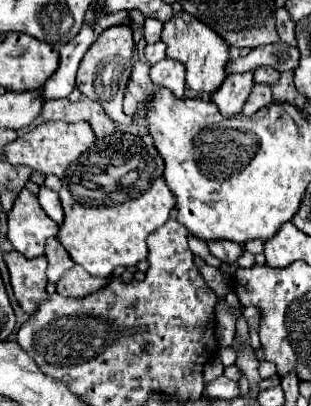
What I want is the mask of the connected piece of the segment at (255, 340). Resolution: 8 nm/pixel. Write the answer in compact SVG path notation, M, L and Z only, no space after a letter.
M252 306L245 307L242 310L242 314L248 323L251 348L253 348L253 350L259 350L259 348L261 348L261 344L259 344L259 336L257 336L257 330L259 330L259 310Z

